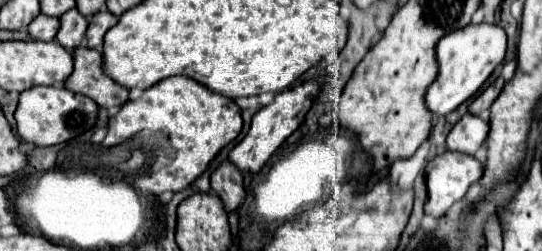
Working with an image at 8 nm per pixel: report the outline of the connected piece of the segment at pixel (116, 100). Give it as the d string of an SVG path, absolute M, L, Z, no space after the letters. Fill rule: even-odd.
M76 47L74 53L74 71L64 81L64 87L88 95L94 103L104 109L120 107L128 101L128 89L116 85L110 77L102 73L102 53L90 47Z

